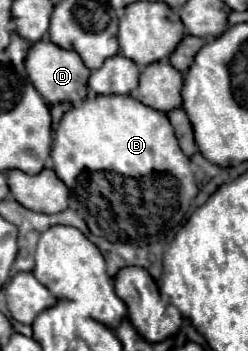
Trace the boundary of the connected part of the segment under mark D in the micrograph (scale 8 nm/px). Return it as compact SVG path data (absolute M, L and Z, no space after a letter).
M38 41L30 47L26 57L26 73L32 85L38 89L38 93L50 103L62 103L62 101L76 101L82 97L82 87L88 89L88 77L90 69L82 63L78 53L66 51L50 41Z

